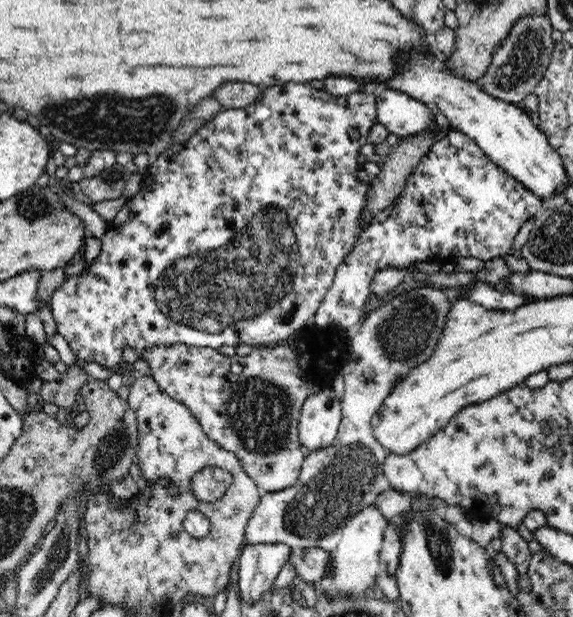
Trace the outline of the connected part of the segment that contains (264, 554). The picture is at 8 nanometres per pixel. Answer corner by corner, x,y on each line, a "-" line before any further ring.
246,543
239,557
237,569
237,595
241,601
258,601
258,597
273,587
276,576
280,573
283,565
289,561
292,547
283,543

